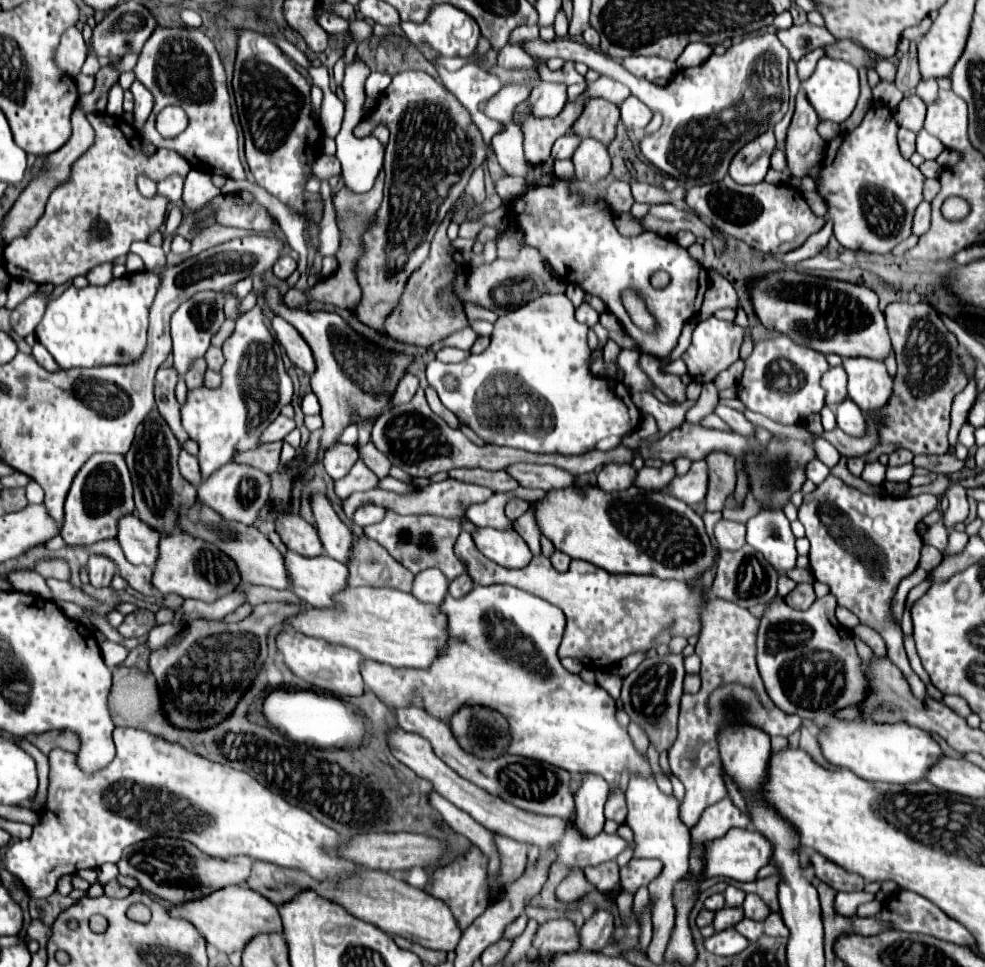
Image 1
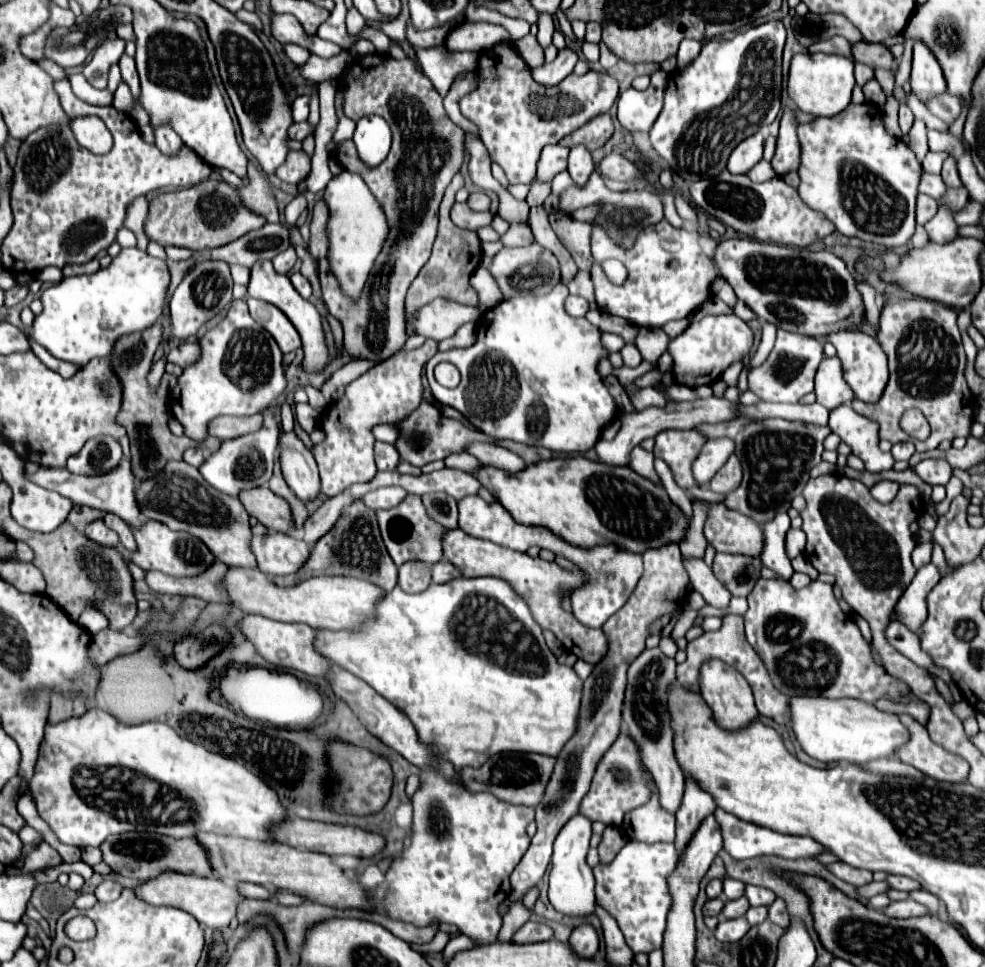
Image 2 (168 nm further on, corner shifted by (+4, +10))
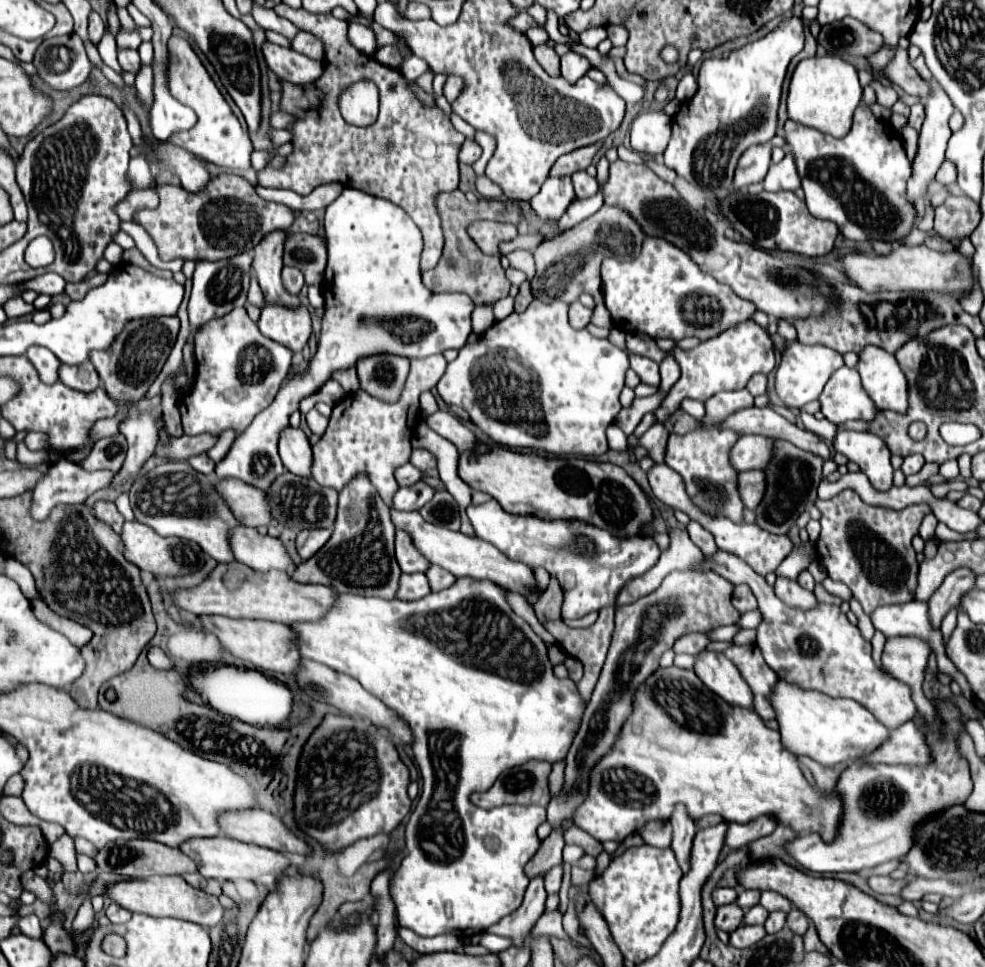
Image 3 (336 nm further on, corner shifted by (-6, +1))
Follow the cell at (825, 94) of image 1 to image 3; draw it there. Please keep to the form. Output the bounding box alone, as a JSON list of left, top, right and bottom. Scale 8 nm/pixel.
[788,57,862,137]

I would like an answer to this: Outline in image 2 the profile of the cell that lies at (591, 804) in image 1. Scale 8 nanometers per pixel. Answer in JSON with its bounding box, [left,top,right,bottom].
[548,814,594,916]

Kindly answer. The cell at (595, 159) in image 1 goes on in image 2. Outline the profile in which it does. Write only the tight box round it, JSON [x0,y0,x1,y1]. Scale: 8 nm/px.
[568,146,594,184]

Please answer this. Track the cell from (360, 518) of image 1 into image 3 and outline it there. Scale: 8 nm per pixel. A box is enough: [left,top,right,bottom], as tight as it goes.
[392,481,434,511]

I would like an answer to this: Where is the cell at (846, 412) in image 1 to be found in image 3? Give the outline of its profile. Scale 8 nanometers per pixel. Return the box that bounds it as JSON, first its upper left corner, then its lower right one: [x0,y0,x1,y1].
[834,427,894,491]

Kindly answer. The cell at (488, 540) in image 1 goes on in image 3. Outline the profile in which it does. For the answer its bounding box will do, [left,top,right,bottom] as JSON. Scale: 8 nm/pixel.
[466,499,660,619]

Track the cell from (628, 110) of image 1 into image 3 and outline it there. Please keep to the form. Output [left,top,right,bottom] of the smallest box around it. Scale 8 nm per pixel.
[630,109,672,155]

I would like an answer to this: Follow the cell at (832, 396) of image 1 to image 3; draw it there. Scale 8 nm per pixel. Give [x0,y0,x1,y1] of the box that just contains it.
[820,367,876,425]

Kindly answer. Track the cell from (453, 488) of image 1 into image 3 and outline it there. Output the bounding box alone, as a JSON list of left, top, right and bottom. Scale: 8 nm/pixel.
[296,529,332,561]

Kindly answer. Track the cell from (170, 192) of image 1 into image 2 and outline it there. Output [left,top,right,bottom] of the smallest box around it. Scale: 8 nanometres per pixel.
[154,126,182,154]

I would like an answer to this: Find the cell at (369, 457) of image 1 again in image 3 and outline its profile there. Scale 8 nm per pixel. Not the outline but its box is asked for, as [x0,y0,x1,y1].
[394,463,422,487]

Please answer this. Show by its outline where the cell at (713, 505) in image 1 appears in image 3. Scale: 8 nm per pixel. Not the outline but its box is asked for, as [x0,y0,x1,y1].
[738,471,764,509]

